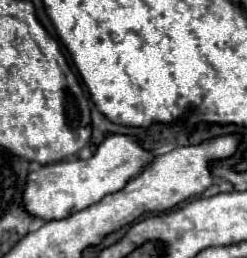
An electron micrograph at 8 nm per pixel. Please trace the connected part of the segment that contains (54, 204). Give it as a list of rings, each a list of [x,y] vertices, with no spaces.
[[[109,135],[97,149],[91,159],[73,159],[55,165],[45,165],[37,171],[27,173],[23,205],[27,213],[43,221],[59,221],[65,219],[89,205],[101,201],[105,195],[115,193],[125,187],[129,179],[133,179],[147,163],[151,161],[151,153],[143,151],[141,145],[127,135]]]

